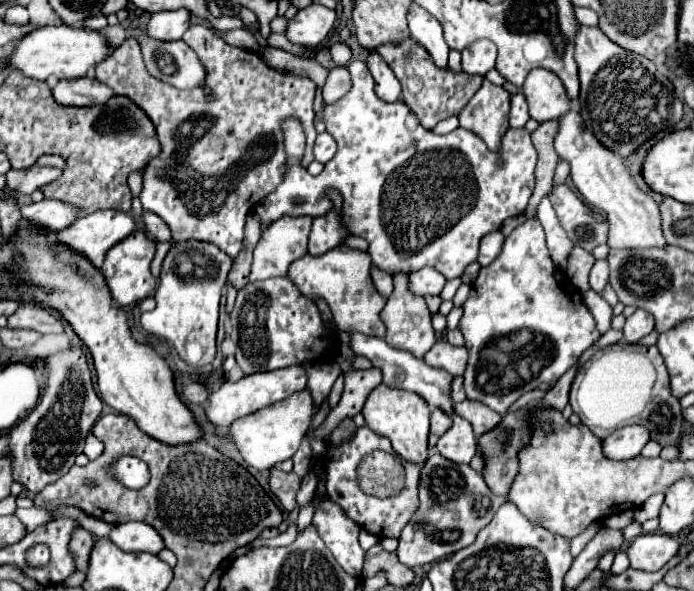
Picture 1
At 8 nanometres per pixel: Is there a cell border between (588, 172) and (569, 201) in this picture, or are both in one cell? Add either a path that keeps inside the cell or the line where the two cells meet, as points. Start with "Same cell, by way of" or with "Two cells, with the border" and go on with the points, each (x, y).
Two cells, with the border (573, 188), (576, 189), (576, 193), (580, 195), (582, 201), (594, 211), (601, 213), (605, 220)

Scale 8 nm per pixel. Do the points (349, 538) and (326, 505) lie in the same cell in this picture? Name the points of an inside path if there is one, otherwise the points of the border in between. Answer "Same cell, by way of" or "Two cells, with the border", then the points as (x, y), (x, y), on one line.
Same cell, by way of (337, 523)

